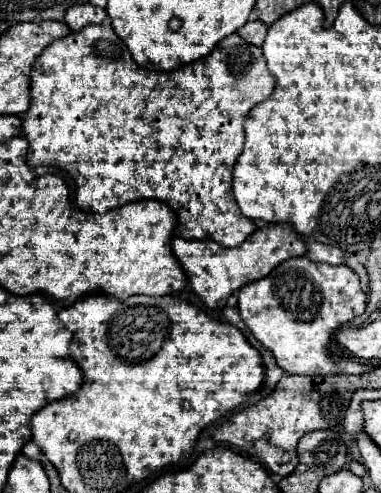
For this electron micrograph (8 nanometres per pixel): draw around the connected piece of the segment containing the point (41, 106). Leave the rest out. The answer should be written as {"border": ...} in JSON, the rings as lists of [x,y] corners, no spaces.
{"border":[[[103,22],[103,24],[97,24],[97,26],[85,26],[83,30],[71,32],[69,36],[49,44],[47,50],[37,58],[37,62],[33,66],[33,72],[31,72],[31,106],[29,106],[29,110],[23,118],[23,132],[25,132],[25,138],[29,140],[27,164],[31,168],[45,164],[45,166],[53,166],[53,168],[59,168],[59,170],[65,170],[67,174],[71,174],[73,180],[75,180],[75,186],[77,186],[77,206],[83,212],[103,214],[107,210],[125,206],[125,204],[135,202],[135,200],[155,198],[155,200],[165,202],[175,212],[175,216],[179,220],[179,224],[175,228],[175,236],[181,236],[181,238],[187,238],[187,240],[215,240],[223,248],[233,248],[233,246],[239,246],[257,228],[253,220],[241,216],[241,210],[239,210],[239,206],[233,198],[233,190],[231,190],[233,166],[235,166],[235,162],[237,162],[237,158],[243,150],[243,122],[245,122],[245,118],[247,118],[247,114],[253,106],[257,106],[259,102],[263,102],[265,98],[271,96],[273,88],[275,88],[275,78],[267,70],[261,48],[247,44],[239,34],[231,34],[231,36],[223,38],[207,58],[185,64],[183,68],[177,68],[177,70],[171,70],[171,72],[151,72],[151,70],[137,66],[137,62],[133,62],[127,46],[115,34],[115,30],[109,22]]]}

